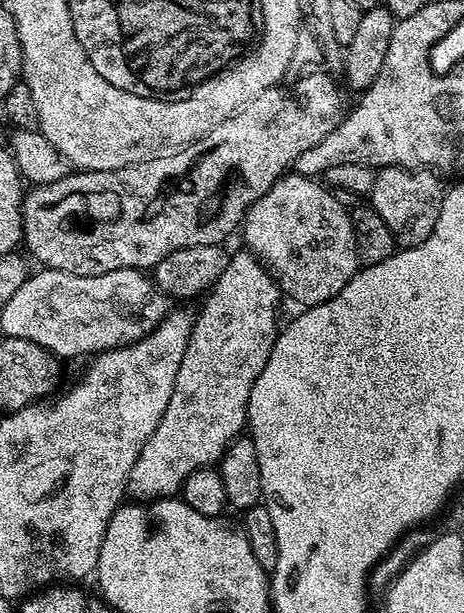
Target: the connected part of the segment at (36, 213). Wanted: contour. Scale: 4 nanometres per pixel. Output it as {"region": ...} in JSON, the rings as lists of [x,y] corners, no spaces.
{"region":[[[323,72],[324,74],[308,74],[305,78],[300,78],[292,86],[292,91],[289,94],[283,94],[283,89],[273,88],[267,90],[266,93],[260,94],[254,100],[250,100],[246,105],[241,108],[236,114],[229,114],[227,118],[224,118],[220,123],[215,126],[210,133],[206,136],[202,136],[197,142],[192,142],[190,145],[185,146],[183,150],[176,151],[175,154],[164,154],[161,158],[146,158],[142,162],[135,162],[130,164],[126,168],[118,168],[117,170],[82,170],[79,172],[69,172],[62,180],[54,180],[50,184],[42,184],[41,186],[32,186],[31,189],[25,193],[24,196],[24,207],[22,208],[22,220],[24,221],[24,237],[22,239],[23,245],[26,247],[28,245],[28,250],[37,258],[39,265],[41,267],[48,267],[50,269],[57,270],[58,272],[70,272],[74,276],[102,276],[106,272],[114,272],[115,270],[143,270],[145,272],[151,271],[153,268],[159,264],[162,260],[166,260],[166,256],[170,256],[170,252],[178,252],[182,248],[194,248],[195,246],[218,246],[227,243],[227,238],[235,232],[236,229],[241,229],[242,223],[245,221],[248,209],[252,207],[253,202],[257,202],[262,195],[265,194],[268,189],[276,183],[276,181],[284,177],[286,171],[298,160],[298,156],[302,156],[302,152],[306,152],[306,148],[314,148],[314,144],[318,144],[318,140],[326,140],[326,136],[330,136],[330,132],[334,127],[340,123],[341,118],[344,117],[346,113],[346,105],[344,106],[344,94],[345,91],[342,89],[341,83],[335,82],[333,75],[328,72]]]}

